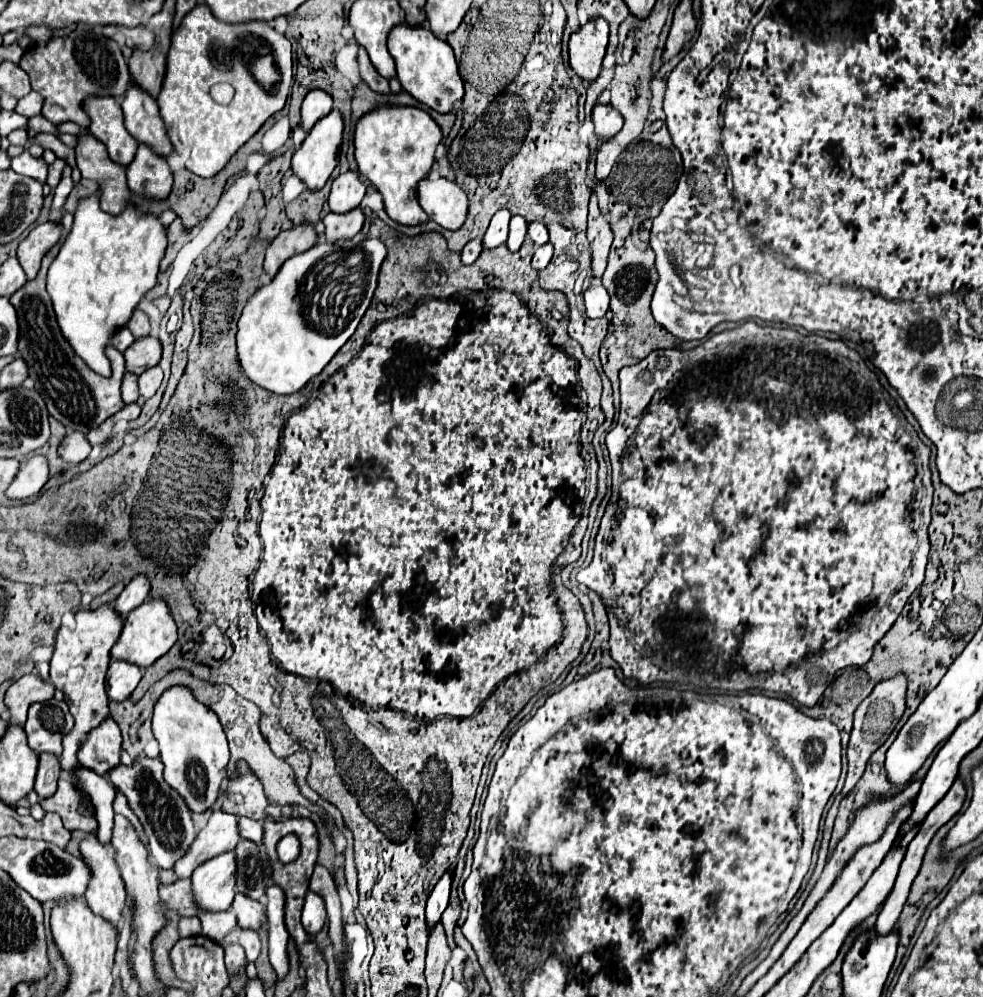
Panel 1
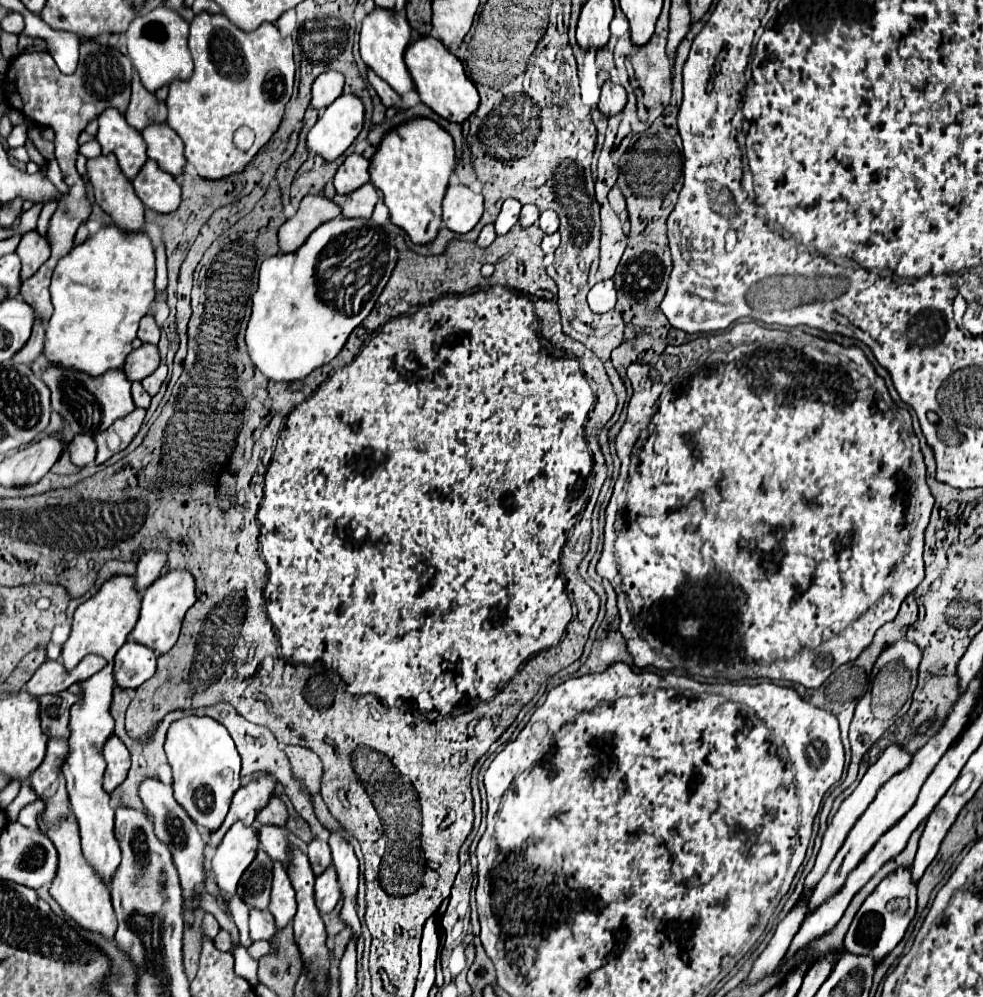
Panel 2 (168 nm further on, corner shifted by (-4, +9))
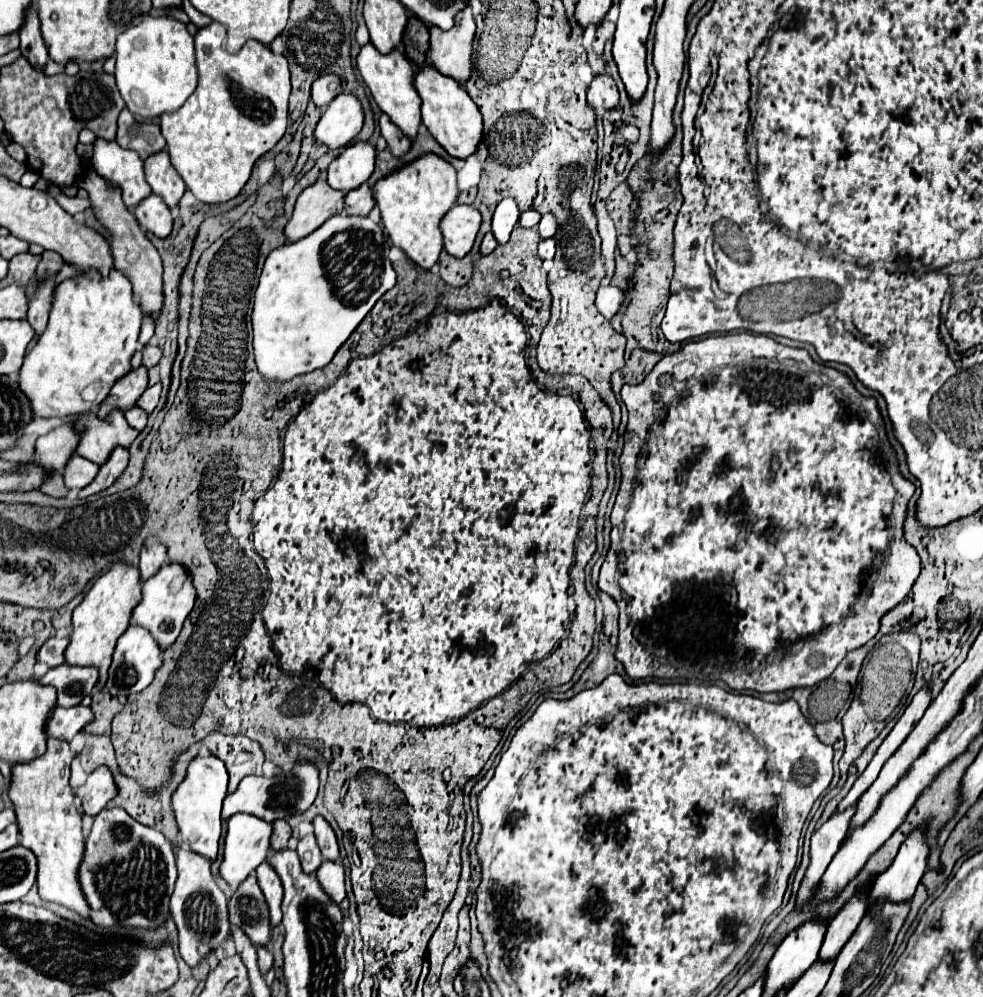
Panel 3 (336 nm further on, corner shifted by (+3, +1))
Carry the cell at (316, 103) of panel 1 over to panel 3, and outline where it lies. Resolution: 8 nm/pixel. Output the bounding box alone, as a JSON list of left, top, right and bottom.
[311,75,341,113]

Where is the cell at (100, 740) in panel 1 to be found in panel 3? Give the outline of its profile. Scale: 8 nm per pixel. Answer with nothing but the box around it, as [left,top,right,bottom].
[77,767,117,815]

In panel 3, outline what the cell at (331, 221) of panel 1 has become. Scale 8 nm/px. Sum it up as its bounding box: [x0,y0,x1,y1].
[345,183,375,217]

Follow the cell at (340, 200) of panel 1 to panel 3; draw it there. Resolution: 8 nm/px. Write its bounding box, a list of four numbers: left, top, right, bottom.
[329,141,375,193]

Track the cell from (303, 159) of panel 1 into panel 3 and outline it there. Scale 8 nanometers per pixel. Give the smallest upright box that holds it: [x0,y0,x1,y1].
[315,93,363,151]

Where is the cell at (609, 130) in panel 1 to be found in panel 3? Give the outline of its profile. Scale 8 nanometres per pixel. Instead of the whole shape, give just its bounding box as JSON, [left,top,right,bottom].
[587,75,619,111]

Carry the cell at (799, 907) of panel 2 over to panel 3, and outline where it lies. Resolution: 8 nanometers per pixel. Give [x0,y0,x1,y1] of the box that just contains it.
[795,807,855,913]

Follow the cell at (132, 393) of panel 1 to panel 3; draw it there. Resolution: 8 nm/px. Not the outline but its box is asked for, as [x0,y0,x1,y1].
[125,407,147,431]

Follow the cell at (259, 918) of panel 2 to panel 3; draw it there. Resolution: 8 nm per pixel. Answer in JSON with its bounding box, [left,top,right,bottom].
[257,947,273,975]

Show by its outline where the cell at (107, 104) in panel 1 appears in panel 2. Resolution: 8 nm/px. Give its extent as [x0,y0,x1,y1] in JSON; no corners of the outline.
[96,109,148,181]

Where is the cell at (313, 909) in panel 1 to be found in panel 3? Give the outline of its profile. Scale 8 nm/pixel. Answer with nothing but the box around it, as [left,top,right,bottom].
[317,861,345,903]

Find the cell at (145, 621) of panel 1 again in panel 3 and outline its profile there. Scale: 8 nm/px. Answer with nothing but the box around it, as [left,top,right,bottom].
[131,563,195,649]

